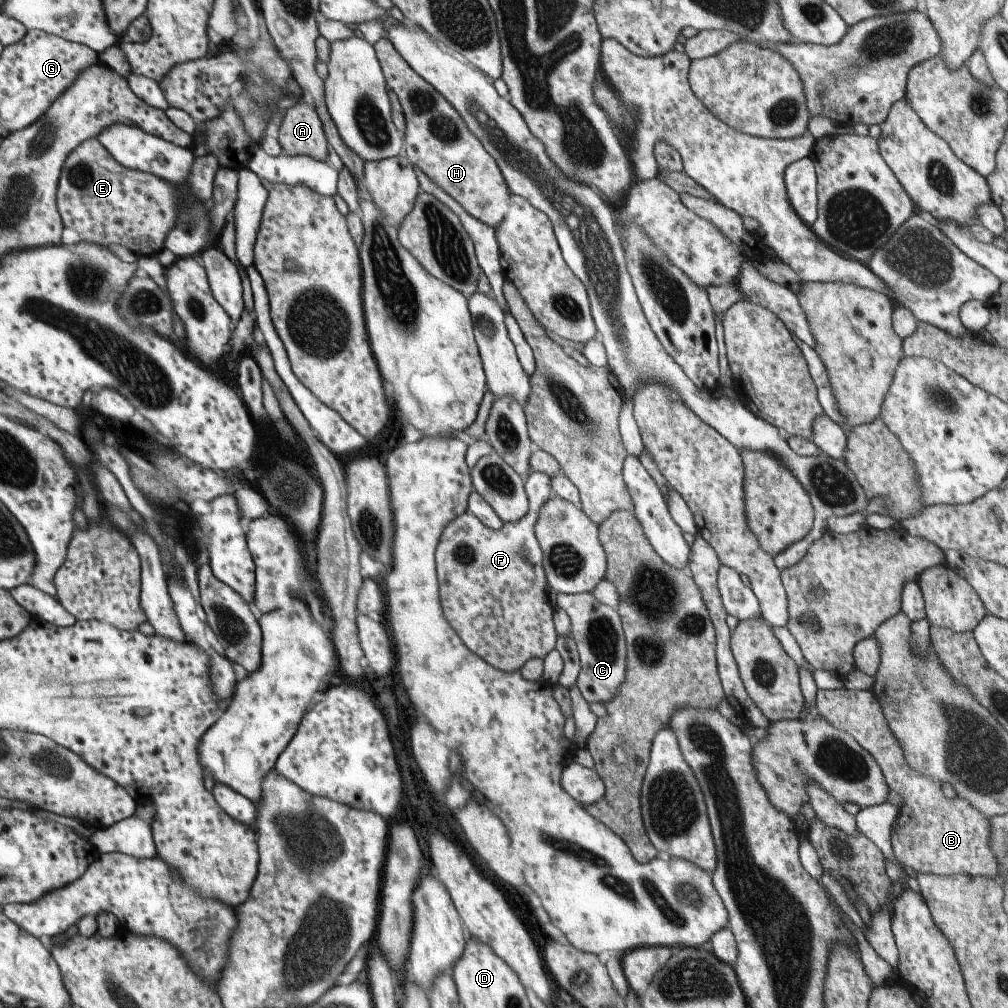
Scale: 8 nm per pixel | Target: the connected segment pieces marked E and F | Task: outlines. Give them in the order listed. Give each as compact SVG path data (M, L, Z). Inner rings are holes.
M94 138L82 142L67 157L58 186L58 207L64 220L64 226L73 228L83 241L97 243L104 247L123 245L140 256L159 256L166 247L168 235L178 225L180 205L188 193L192 193L197 201L211 207L214 197L215 174L221 167L219 159L211 153L200 157L196 156L188 178L189 181L183 186L176 185L159 175L126 167L111 154L110 150L107 150L106 146L103 146L98 138Z
M531 471L524 482L524 490L528 511L519 521L502 523L502 527L494 531L465 512L447 524L434 550L438 597L445 620L472 653L505 672L519 672L523 663L530 658L543 659L554 648L556 637L552 606L543 589L546 578L542 554L533 532L539 507L552 495L550 477L539 471Z

